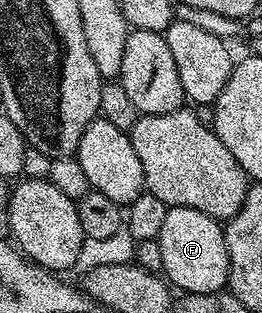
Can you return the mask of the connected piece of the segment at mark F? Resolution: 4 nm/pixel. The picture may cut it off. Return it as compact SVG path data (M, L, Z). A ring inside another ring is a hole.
M169 208L156 242L163 254L161 272L174 289L182 288L180 291L185 294L211 294L228 285L229 255L225 230L207 214L190 208Z

